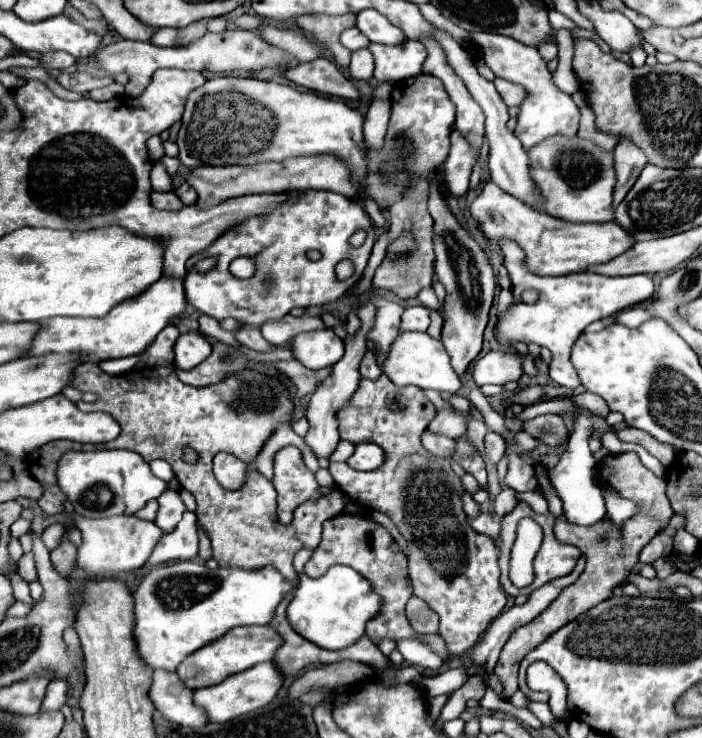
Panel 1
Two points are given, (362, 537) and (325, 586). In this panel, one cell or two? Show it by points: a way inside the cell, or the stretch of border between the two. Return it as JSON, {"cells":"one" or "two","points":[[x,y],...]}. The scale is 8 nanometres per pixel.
{"cells":"two","points":[[304,575],[317,579],[324,573],[327,573],[331,566],[347,565],[361,574],[363,578],[368,579],[373,589]]}

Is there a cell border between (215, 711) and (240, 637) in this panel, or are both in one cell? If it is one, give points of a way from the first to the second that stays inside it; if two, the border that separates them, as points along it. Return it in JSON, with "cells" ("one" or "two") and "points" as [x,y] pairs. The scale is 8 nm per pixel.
{"cells":"two","points":[[194,691],[224,682],[225,678],[233,676],[233,674],[240,674],[257,664],[272,661]]}

